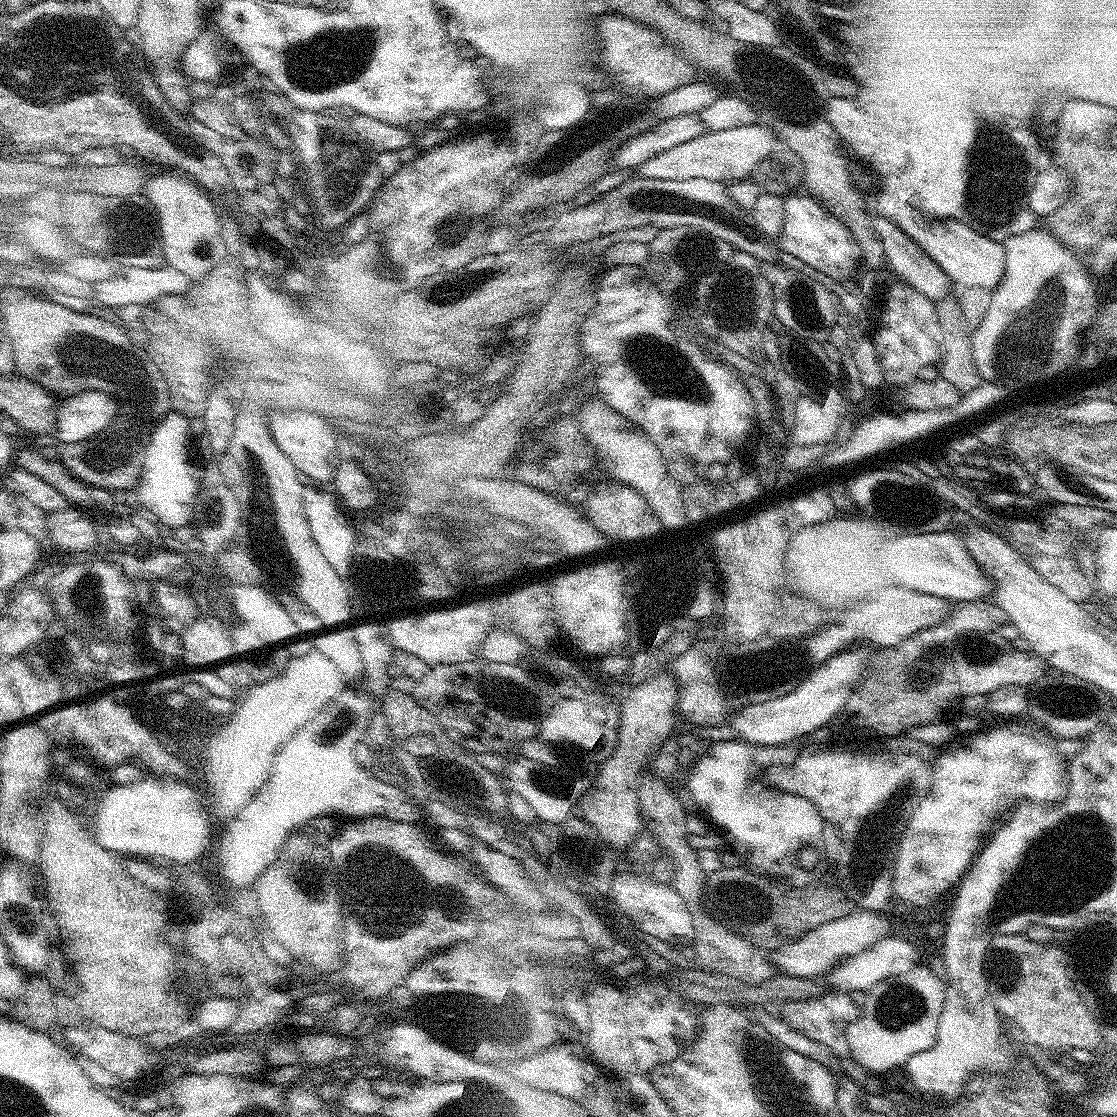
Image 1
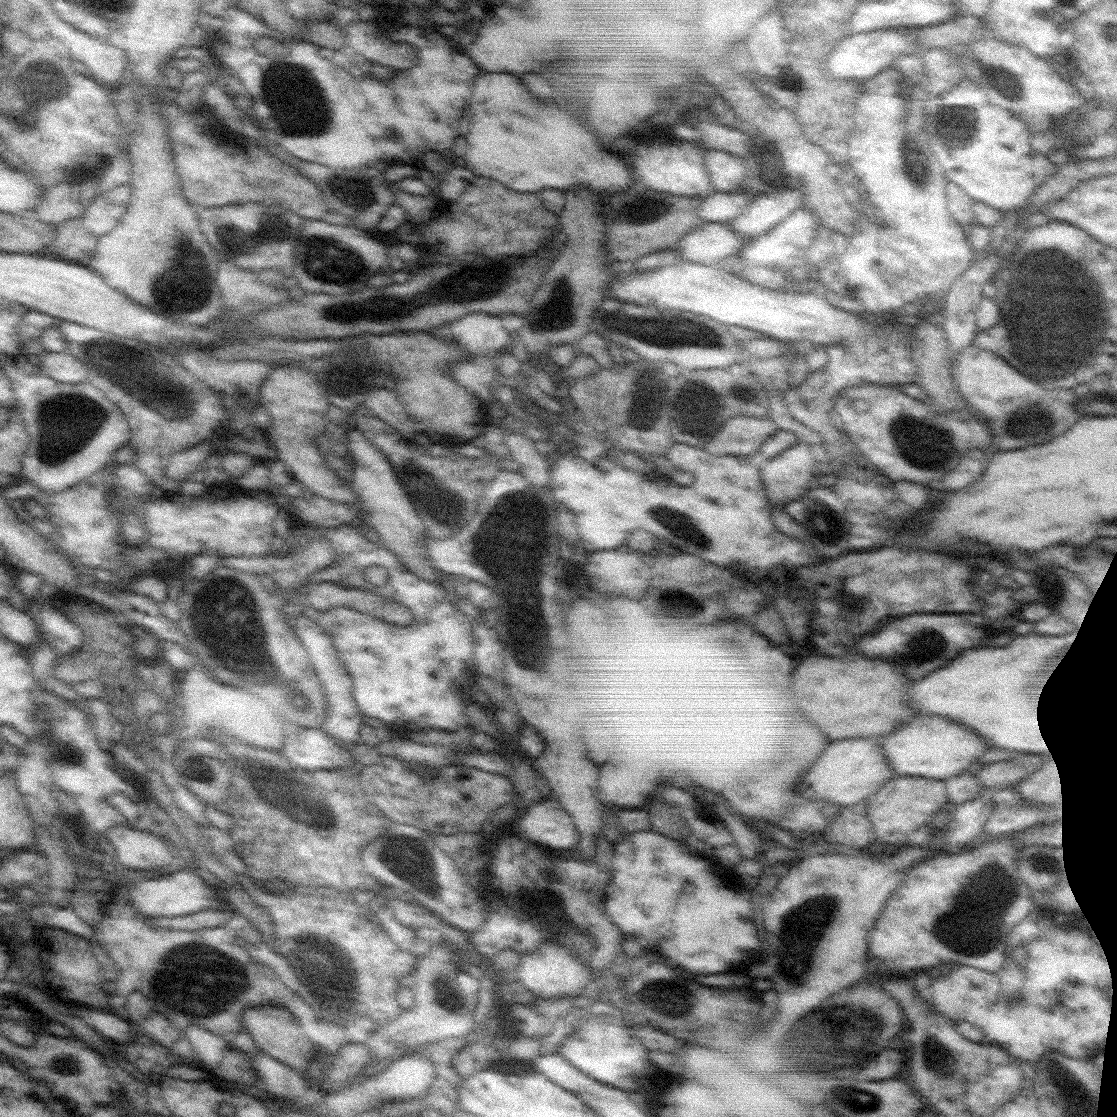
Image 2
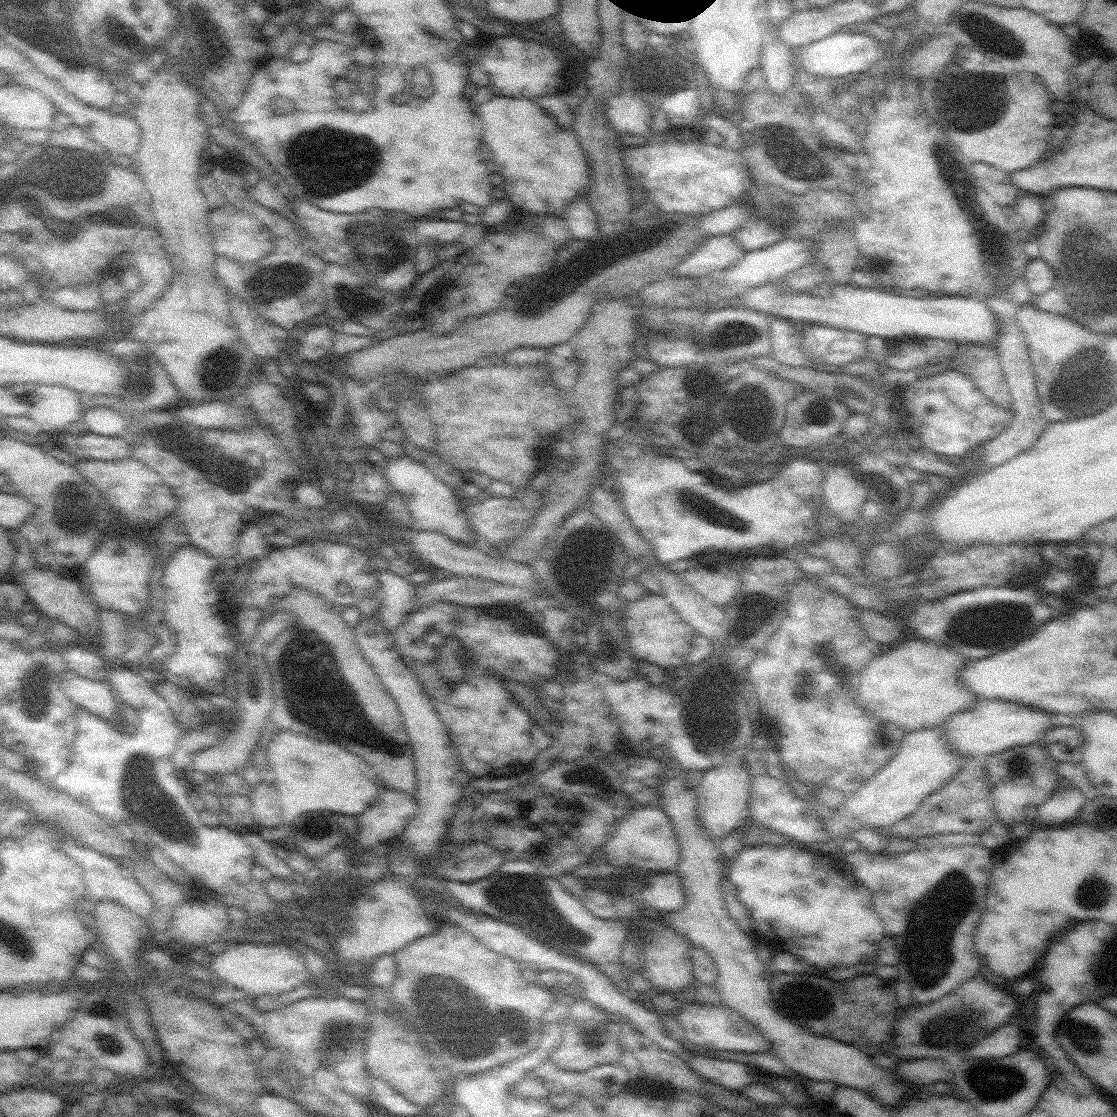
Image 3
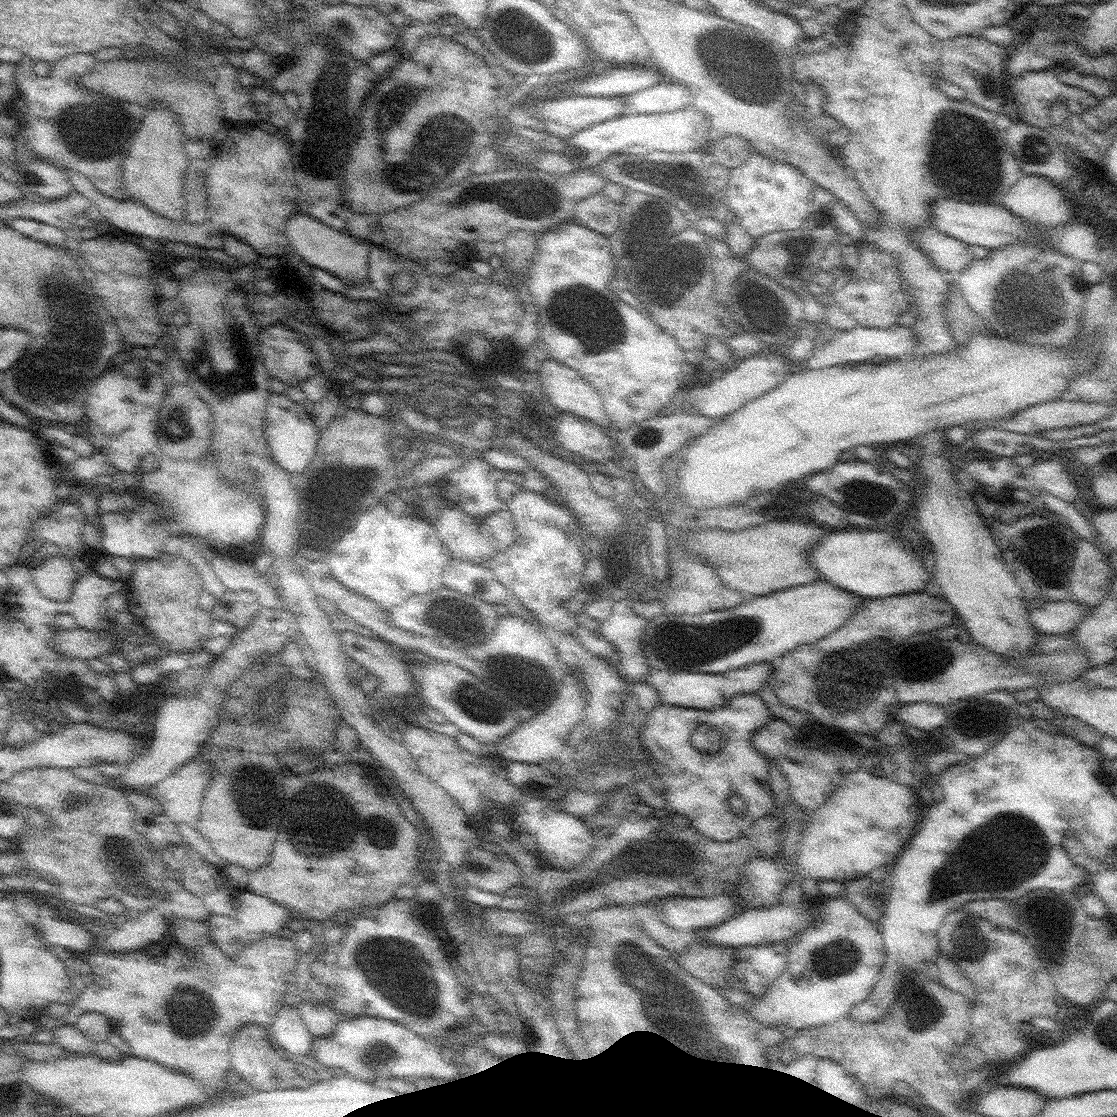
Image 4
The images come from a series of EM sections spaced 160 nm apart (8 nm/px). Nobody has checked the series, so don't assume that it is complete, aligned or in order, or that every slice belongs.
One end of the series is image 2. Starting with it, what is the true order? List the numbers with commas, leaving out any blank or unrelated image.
2, 3, 1, 4

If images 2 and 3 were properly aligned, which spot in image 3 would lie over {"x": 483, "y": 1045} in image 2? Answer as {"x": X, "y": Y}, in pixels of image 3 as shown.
{"x": 620, "y": 1067}

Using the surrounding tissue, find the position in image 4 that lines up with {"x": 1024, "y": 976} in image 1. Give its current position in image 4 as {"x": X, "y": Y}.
{"x": 977, "y": 936}

